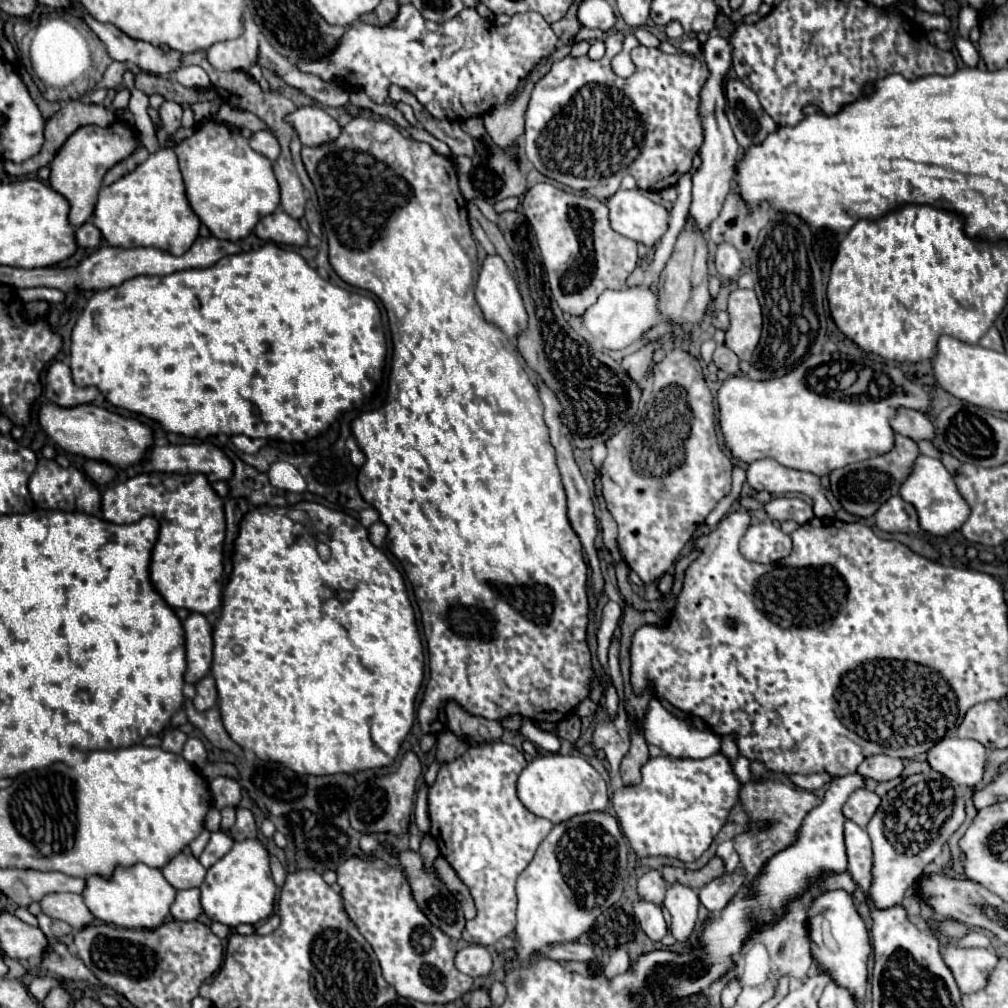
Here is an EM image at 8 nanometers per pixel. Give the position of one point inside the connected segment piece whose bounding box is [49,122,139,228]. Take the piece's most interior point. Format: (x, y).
(77, 172)

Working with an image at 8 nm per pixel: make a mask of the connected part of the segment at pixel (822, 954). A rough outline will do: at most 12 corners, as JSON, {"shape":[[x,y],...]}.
{"shape":[[847,892],[813,900],[813,956],[863,1002],[869,932]]}

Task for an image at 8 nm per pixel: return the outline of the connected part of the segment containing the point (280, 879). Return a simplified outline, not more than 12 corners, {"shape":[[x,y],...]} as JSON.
{"shape":[[271,856],[271,874],[277,886],[285,882],[285,868]]}

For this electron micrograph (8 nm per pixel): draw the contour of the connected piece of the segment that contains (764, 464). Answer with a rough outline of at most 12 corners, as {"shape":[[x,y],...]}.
{"shape":[[773,458],[747,466],[751,490],[775,496],[803,492],[817,518],[833,518],[815,474],[781,466]]}

